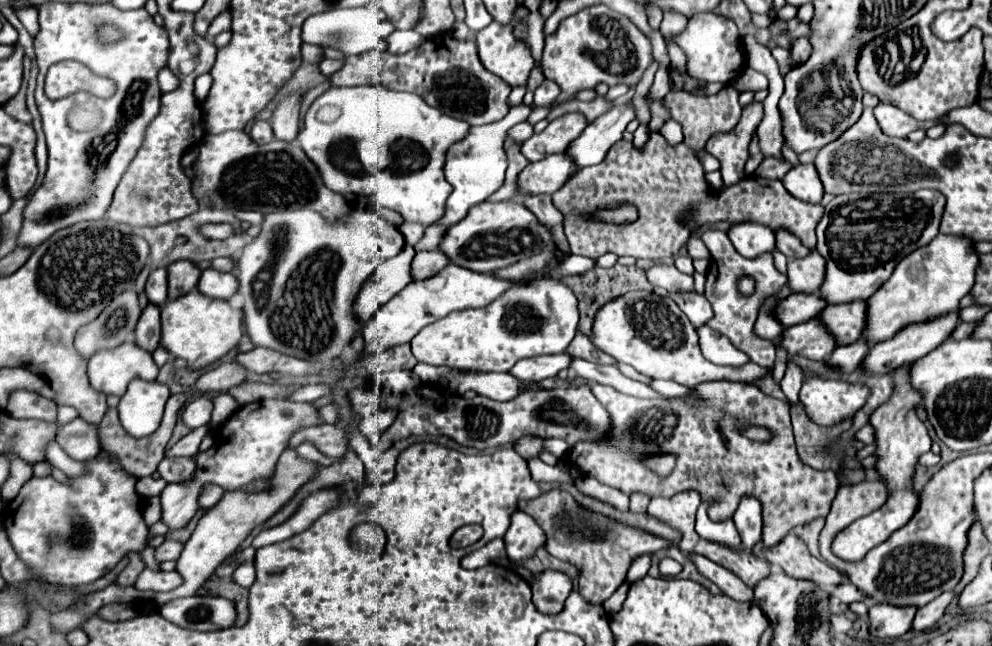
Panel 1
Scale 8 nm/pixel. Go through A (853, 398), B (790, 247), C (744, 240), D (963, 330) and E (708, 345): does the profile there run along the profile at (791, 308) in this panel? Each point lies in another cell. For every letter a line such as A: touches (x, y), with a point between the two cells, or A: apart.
A: apart
B: apart
C: apart
D: apart
E: apart

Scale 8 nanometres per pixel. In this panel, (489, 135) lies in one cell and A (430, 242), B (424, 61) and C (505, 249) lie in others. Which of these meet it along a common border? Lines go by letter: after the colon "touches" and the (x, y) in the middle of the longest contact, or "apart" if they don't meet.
A: touches (442, 225)
B: touches (492, 122)
C: touches (466, 213)

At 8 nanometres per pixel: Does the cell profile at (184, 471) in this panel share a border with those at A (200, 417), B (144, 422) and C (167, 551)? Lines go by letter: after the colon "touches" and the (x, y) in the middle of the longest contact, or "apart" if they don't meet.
A: apart
B: apart
C: apart

